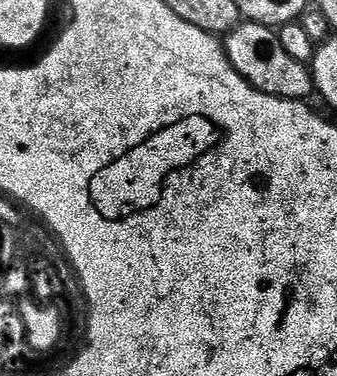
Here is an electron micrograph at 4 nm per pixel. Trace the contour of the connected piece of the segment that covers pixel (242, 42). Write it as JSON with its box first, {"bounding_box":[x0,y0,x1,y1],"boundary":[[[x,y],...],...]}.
{"bounding_box":[222,20,313,102],"boundary":[[[245,20],[223,38],[222,44],[234,71],[238,71],[238,75],[242,75],[242,79],[246,79],[246,83],[258,91],[291,101],[307,102],[308,96],[313,96],[311,68],[298,63],[298,59],[293,59],[282,48],[279,32],[273,26]]]}

